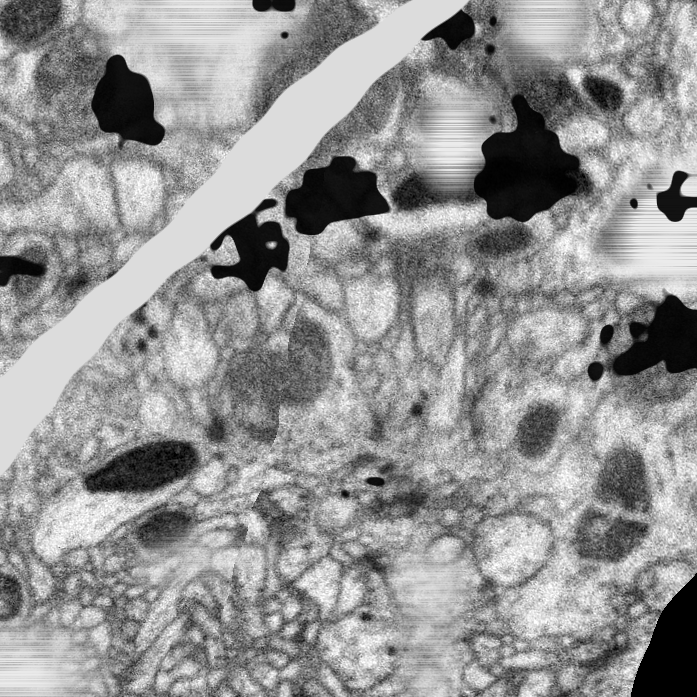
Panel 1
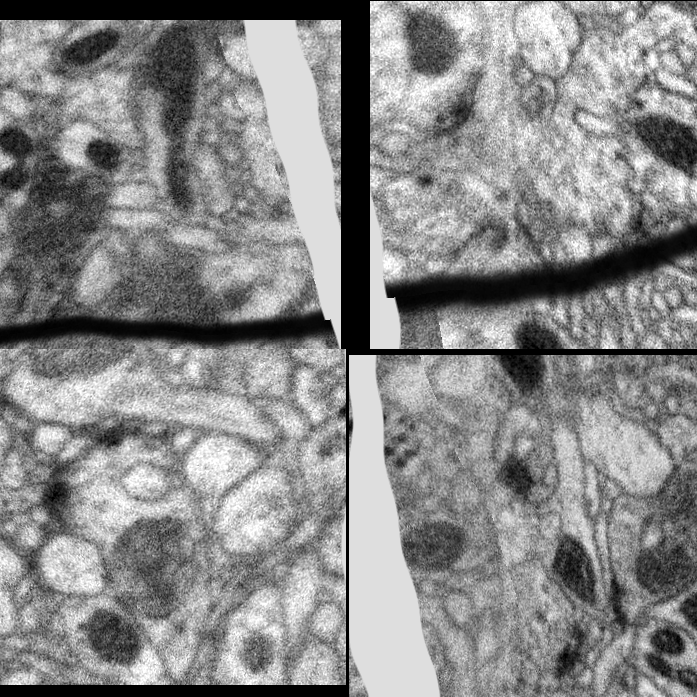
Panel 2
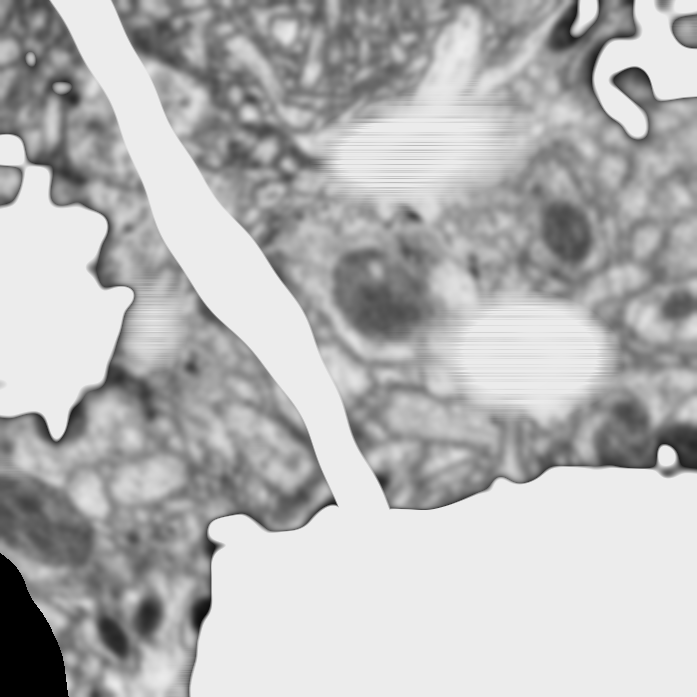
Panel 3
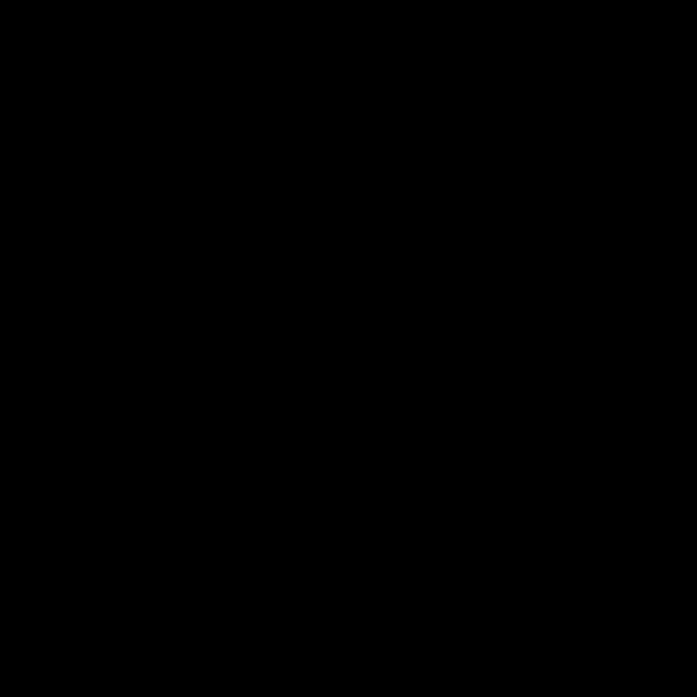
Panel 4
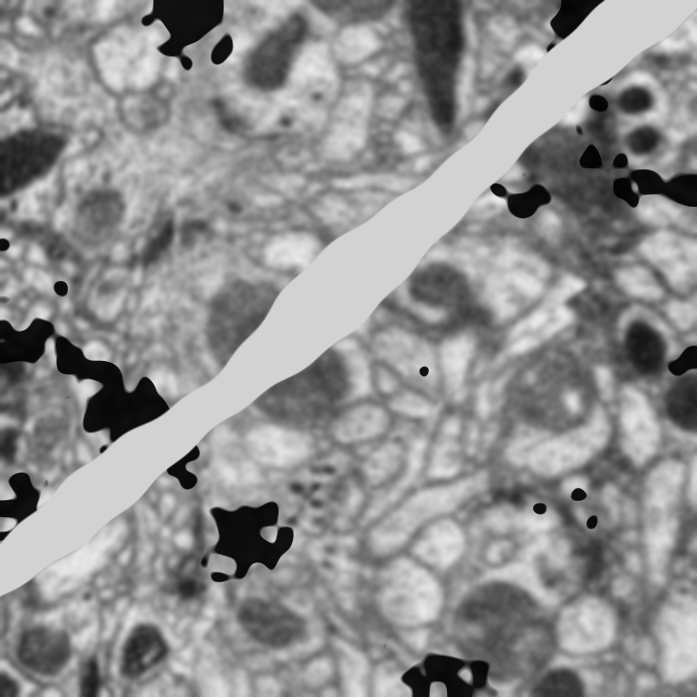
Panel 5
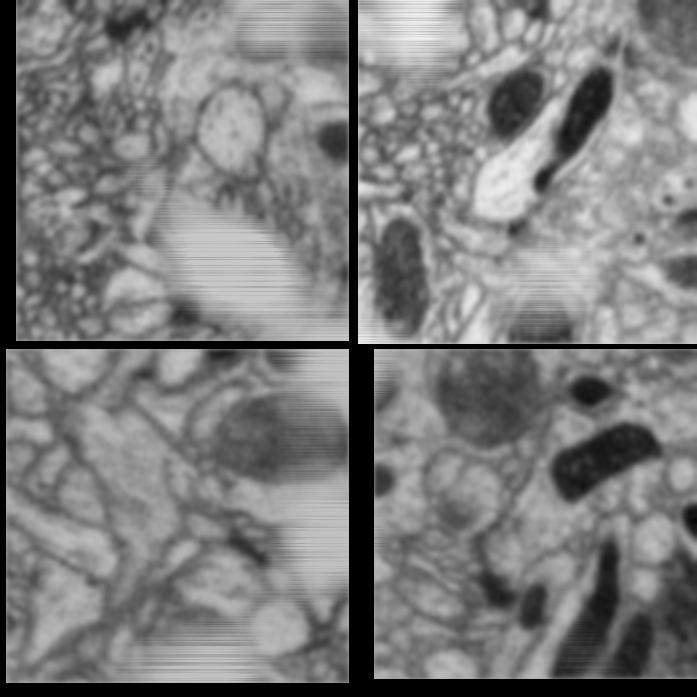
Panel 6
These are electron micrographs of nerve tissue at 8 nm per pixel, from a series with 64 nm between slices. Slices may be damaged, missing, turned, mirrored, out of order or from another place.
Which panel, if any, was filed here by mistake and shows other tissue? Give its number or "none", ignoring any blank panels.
none

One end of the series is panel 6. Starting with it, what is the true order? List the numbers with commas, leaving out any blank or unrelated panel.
6, 1, 3, 2, 5

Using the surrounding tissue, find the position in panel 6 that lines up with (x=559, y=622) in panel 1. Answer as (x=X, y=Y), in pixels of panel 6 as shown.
(x=177, y=61)

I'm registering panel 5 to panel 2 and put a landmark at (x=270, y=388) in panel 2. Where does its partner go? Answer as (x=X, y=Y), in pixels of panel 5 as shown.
(x=387, y=480)

